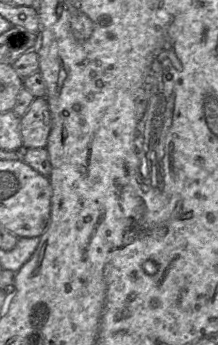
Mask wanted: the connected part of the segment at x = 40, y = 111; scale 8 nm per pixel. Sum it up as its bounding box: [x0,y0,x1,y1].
[20,97,51,148]

